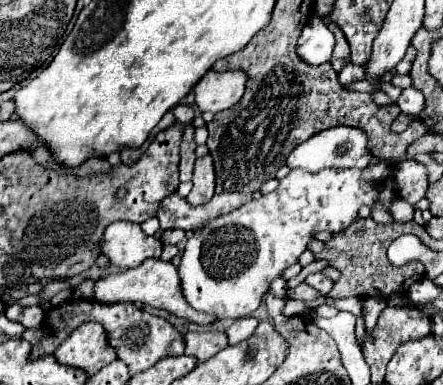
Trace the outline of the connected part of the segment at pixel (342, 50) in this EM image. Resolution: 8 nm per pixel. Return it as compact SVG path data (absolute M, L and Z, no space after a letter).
M334 21L328 23L328 27L332 29L332 33L336 35L336 47L332 53L332 59L340 59L340 57L348 57L350 55L350 45L346 45L346 37L342 35L342 31L338 29L338 25Z

